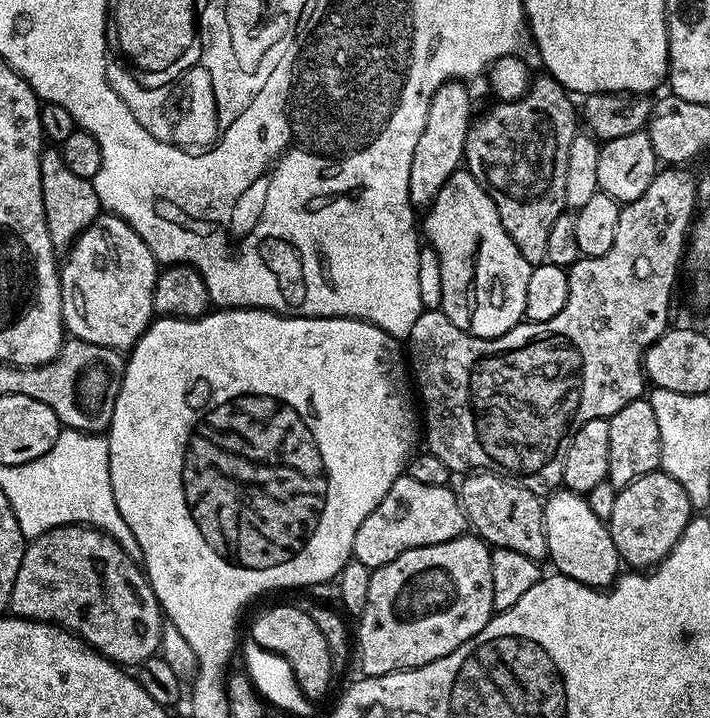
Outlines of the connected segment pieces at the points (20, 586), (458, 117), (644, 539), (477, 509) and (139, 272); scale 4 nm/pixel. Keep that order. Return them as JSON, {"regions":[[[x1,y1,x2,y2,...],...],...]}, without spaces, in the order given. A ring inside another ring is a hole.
{"regions":[[[67,524,55,528,25,547,8,607,11,615,21,616,23,620,41,620,68,629,85,640,95,652,121,666,135,666,157,655,166,627,165,617,143,567,133,557,127,556,114,538,99,528,89,528,87,524]],[[448,81,435,91,434,98,431,99,426,124,422,136,418,138,410,164,408,201,413,207,424,208,431,204,441,186,463,163,465,139,468,137,473,115,467,88,461,81]],[[657,470,619,489,607,526,621,561,632,570,651,570,667,558,692,520,694,509,686,490,670,474]],[[473,471,458,487,460,505,471,531,492,548,518,550,537,562,548,555,544,529,544,500,526,486,493,472]],[[101,214,73,242,65,256,68,257,65,260,63,257,58,271,62,318,67,335,82,342,94,342,94,346,106,346,117,350,131,349,154,319,152,307,158,262,153,258,146,242,142,242,140,235,122,218,111,214]]]}

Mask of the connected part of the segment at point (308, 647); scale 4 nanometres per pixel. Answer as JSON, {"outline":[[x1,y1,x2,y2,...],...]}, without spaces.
{"outline":[[280,604,277,608,268,608,252,624,250,638,258,646,280,655,292,667,294,678,301,687,305,698,319,702,328,692,334,673,330,662,330,649,326,647,326,638,322,638,322,630,314,626,310,614,303,607,291,608,288,604]]}

